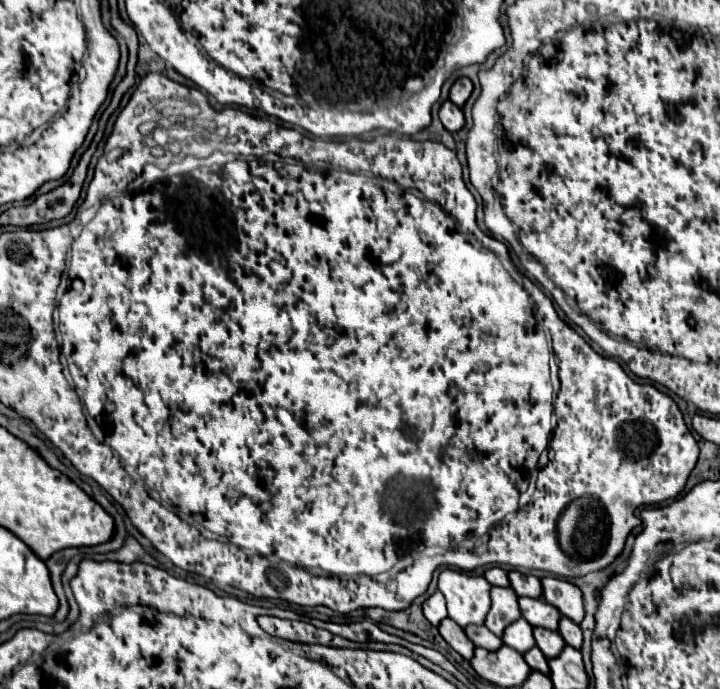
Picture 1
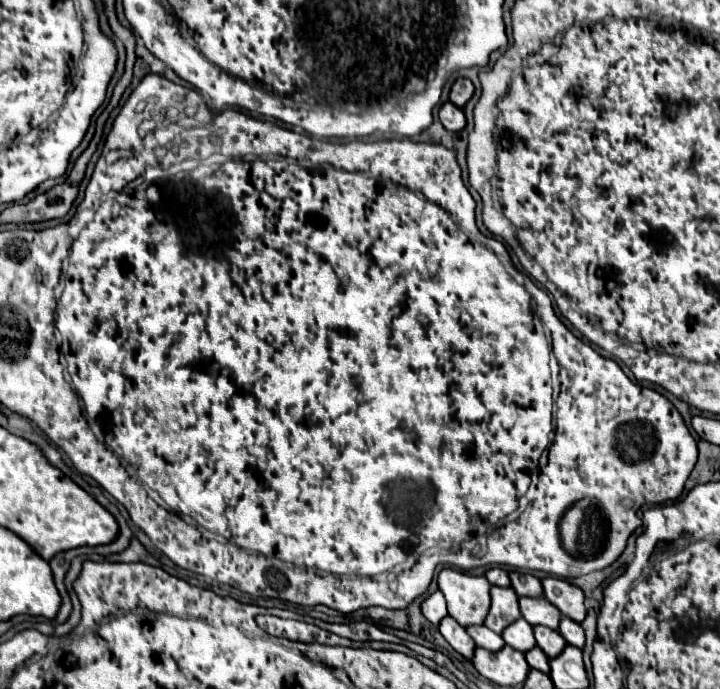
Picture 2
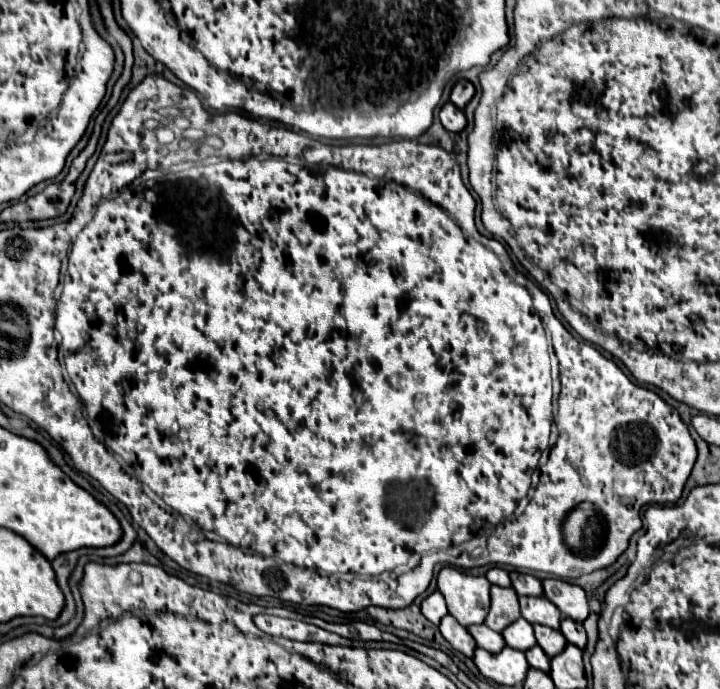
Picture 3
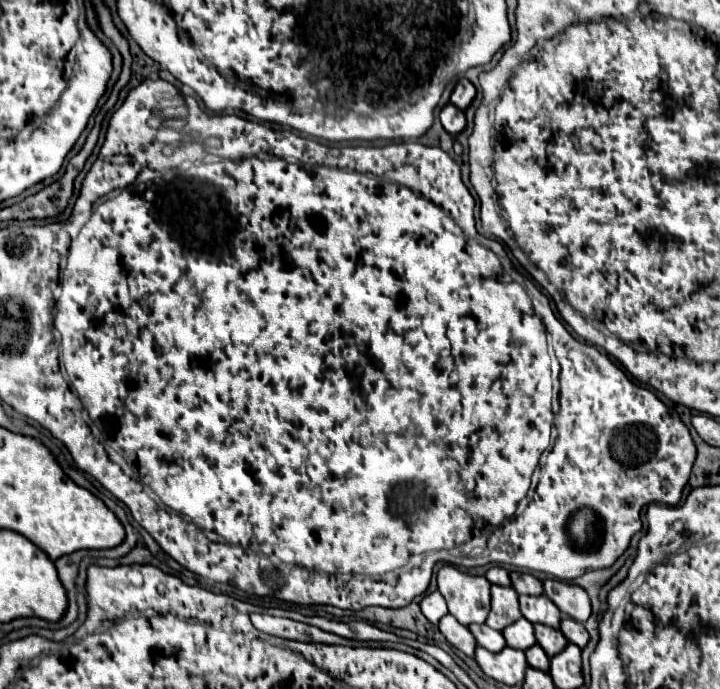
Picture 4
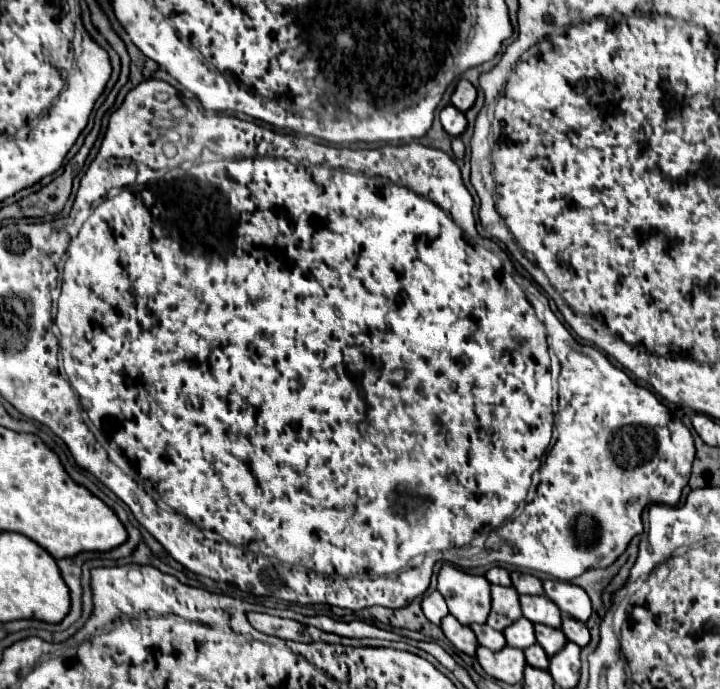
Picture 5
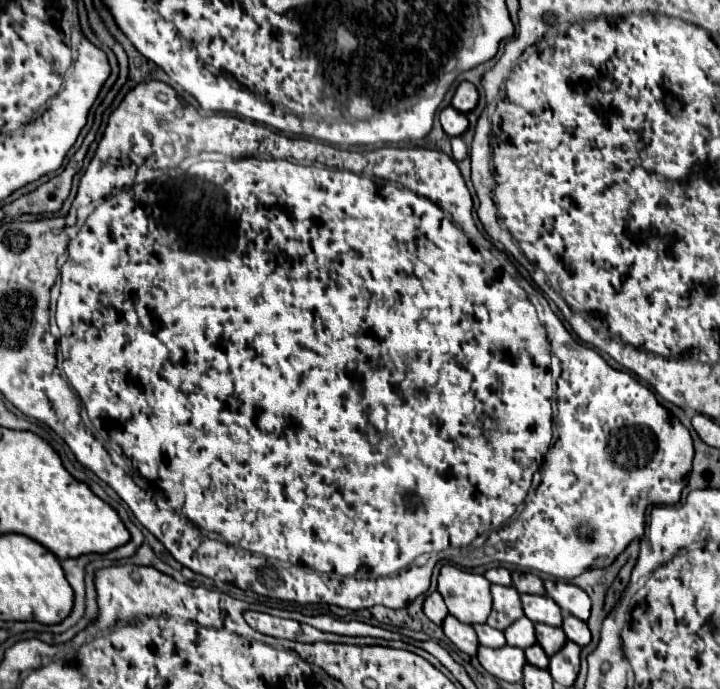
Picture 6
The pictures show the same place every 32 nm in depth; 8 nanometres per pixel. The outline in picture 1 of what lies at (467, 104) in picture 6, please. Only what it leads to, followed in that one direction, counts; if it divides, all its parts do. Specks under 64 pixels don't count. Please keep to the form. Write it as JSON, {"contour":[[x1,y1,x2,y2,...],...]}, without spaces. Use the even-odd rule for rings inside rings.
{"contour":[[458,78,450,88,450,100,458,106,464,106,464,102,472,94,472,80,470,78]]}

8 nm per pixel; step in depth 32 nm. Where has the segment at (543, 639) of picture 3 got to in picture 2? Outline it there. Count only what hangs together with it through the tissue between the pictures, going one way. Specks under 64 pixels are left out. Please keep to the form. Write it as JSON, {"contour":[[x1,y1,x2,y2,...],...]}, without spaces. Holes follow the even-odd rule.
{"contour":[[536,626,536,628,534,628,534,636,536,636,538,646,544,650,544,654,546,654,548,658,558,656,558,654,564,650,564,646,566,646,566,640,560,636,560,632,548,630,548,628,544,628,544,626]]}

